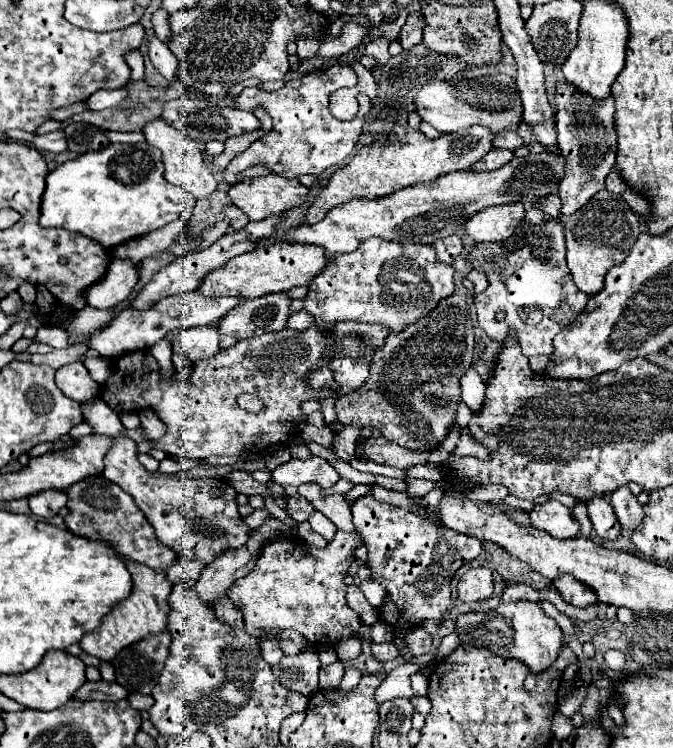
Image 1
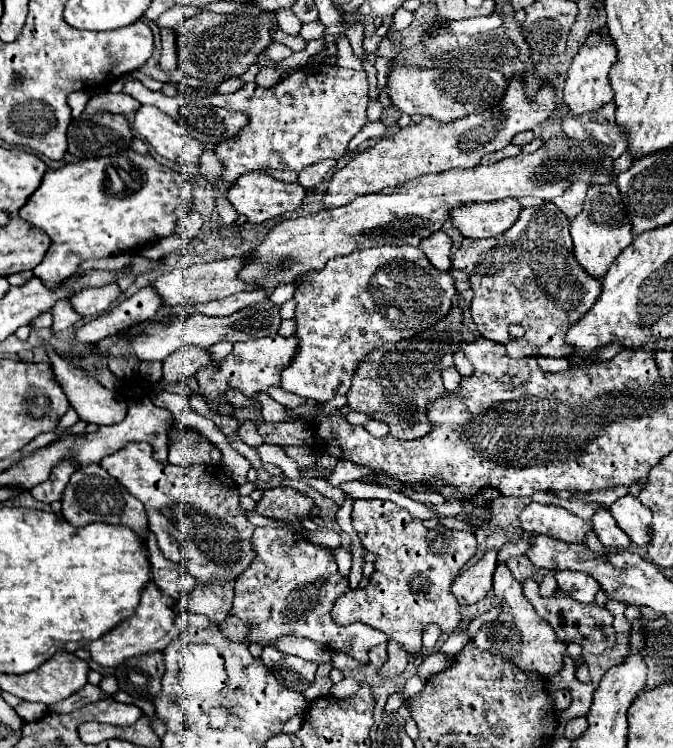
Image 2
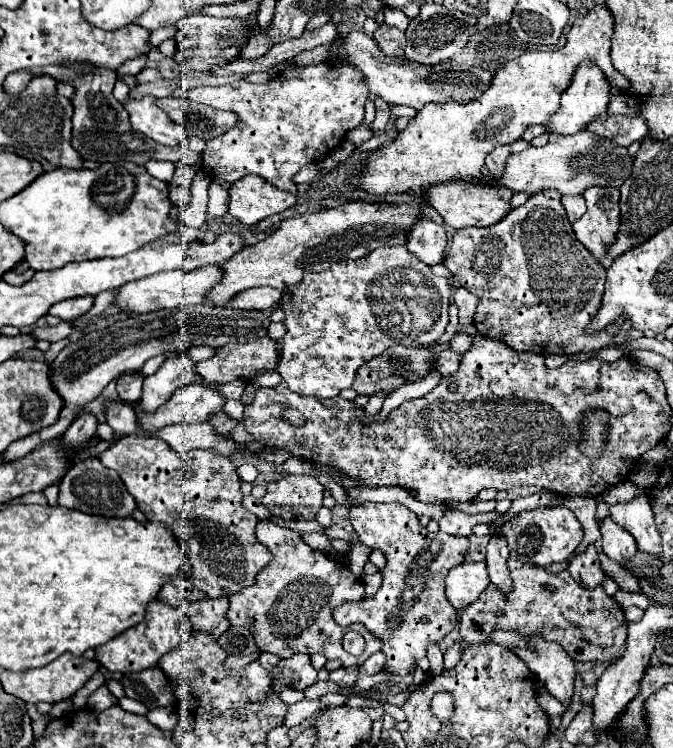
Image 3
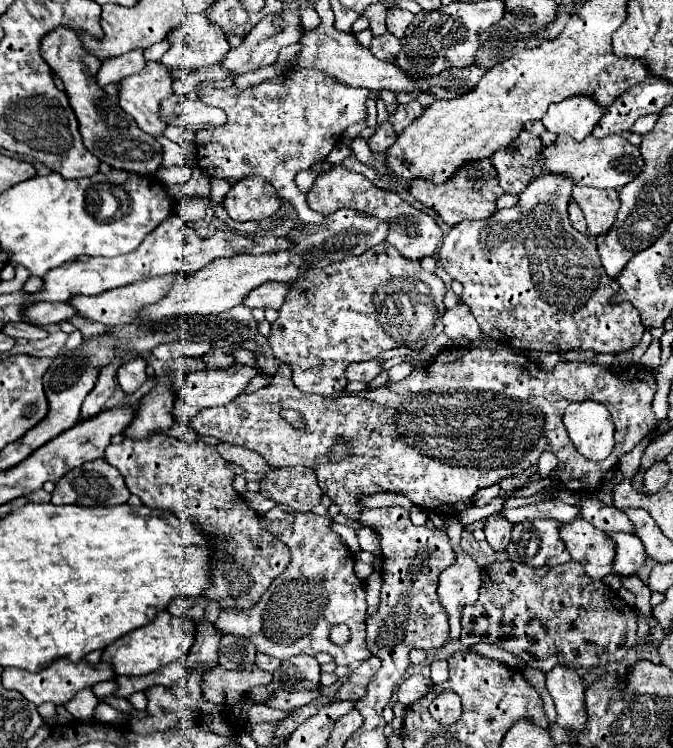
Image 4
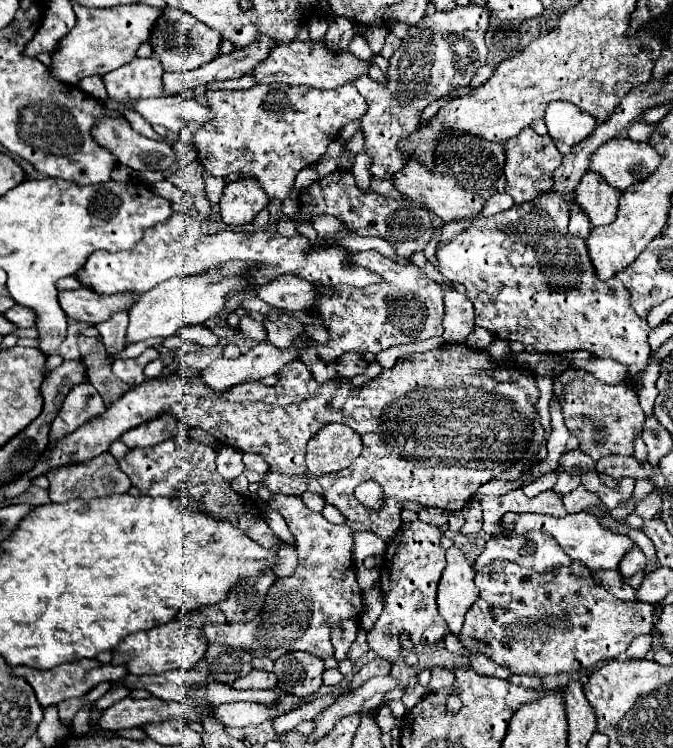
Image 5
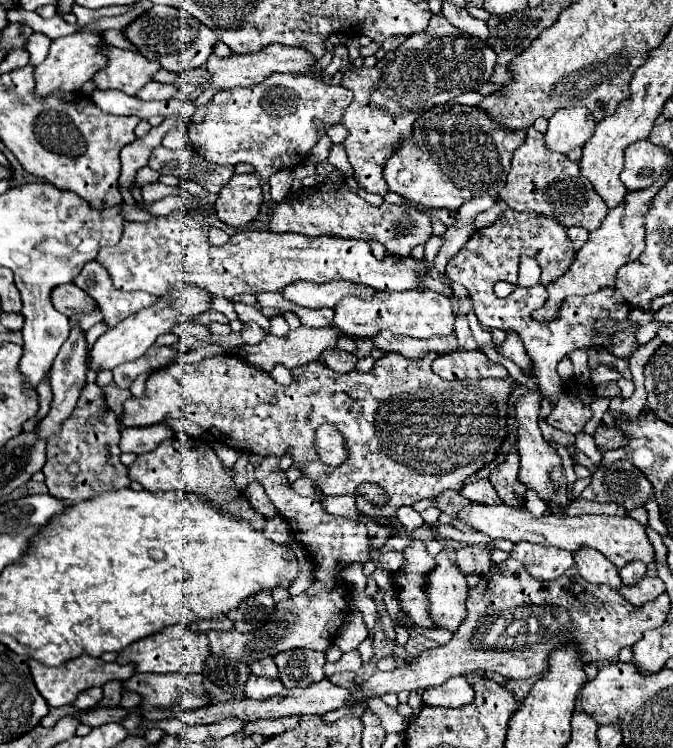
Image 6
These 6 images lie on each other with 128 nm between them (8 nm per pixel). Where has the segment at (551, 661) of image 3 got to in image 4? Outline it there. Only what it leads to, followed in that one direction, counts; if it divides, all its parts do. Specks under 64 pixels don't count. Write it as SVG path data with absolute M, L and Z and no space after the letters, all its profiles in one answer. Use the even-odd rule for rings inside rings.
M556 666L546 672L546 688L556 704L556 722L562 728L572 728L574 732L584 730L586 710L582 678L568 666Z

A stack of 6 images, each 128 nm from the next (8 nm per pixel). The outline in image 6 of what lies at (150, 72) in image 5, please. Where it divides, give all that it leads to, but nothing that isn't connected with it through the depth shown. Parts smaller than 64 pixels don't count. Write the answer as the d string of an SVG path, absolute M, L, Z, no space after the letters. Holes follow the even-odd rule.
M108 48L108 68L98 72L92 80L100 90L122 90L130 96L136 96L144 84L154 80L154 74L160 72L160 64L144 58L138 52Z

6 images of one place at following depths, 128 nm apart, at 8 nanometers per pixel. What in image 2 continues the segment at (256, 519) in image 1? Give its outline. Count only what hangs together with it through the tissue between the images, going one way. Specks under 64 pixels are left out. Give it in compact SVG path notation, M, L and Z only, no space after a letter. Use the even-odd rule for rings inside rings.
M280 486L280 488L264 490L262 500L256 504L256 512L272 520L298 522L310 516L312 506L314 500L304 492L294 490L290 486Z

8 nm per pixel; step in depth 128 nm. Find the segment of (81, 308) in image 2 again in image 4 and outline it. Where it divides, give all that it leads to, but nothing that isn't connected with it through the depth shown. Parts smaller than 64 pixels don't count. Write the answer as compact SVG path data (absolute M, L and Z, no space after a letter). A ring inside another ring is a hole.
M40 302L24 308L24 314L32 324L46 326L46 324L58 324L62 320L68 320L76 314L76 308L72 310L68 302Z

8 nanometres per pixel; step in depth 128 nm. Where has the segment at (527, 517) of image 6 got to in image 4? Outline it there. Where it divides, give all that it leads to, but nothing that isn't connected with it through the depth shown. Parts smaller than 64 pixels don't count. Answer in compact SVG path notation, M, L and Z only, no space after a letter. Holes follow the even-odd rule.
M576 518L562 528L562 540L572 556L572 560L582 562L584 572L592 580L602 580L612 572L614 544L606 532L594 528L584 518Z

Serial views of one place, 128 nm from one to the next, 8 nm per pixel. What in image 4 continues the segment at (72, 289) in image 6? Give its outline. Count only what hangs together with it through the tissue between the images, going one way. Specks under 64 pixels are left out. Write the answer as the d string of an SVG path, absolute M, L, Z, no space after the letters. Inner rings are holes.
M172 274L172 276L156 276L156 280L140 280L140 284L128 284L124 288L114 288L112 292L104 292L100 296L74 296L72 300L68 300L80 316L94 320L94 322L102 322L106 326L118 326L118 324L130 324L136 320L136 312L140 312L140 308L144 308L144 304L156 304L156 300L160 300L160 296L164 296L164 292L168 292L168 288L172 288L172 280L180 280L182 274Z

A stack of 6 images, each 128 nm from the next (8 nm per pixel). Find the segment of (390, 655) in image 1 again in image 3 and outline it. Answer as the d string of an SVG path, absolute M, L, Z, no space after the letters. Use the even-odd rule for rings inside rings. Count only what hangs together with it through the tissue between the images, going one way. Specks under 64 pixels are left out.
M376 652L374 656L370 656L362 666L360 666L360 674L358 676L372 676L376 672L380 672L386 664L386 656L382 652Z

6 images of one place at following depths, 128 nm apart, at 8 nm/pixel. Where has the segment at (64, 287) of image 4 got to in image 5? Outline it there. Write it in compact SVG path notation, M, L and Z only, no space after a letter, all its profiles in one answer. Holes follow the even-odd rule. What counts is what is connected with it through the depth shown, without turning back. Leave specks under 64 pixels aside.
M174 212L162 224L148 228L144 232L144 238L132 250L116 252L116 254L110 254L106 250L92 252L92 256L88 256L88 262L84 262L84 268L80 268L80 272L76 272L74 276L84 288L96 294L118 294L118 292L142 294L148 288L154 288L156 284L170 280L174 276L200 274L226 260L244 260L258 264L258 270L254 272L254 276L258 276L258 286L278 278L280 274L298 274L308 282L316 282L324 286L350 284L360 288L366 284L382 282L378 274L366 268L346 264L348 252L344 248L312 248L308 254L304 254L306 246L308 240L300 234L296 234L294 238L284 238L280 234L270 234L270 232L252 232L252 234L218 232L206 236L200 234L200 226L194 216Z

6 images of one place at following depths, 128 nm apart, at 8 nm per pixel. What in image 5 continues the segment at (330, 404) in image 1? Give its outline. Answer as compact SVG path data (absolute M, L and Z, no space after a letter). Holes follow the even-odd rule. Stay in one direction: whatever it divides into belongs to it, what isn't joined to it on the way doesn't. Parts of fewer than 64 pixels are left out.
M376 250L368 252L352 252L352 260L360 264L362 268L368 268L370 272L376 272L382 276L382 284L372 284L366 288L326 288L322 290L322 298L310 308L310 314L318 316L328 330L328 344L320 344L306 336L304 324L296 320L294 316L280 314L276 322L264 320L264 326L268 330L268 342L276 348L292 348L298 340L304 340L306 344L298 348L300 360L308 366L312 372L312 378L316 382L324 384L328 380L338 380L340 374L336 372L336 360L342 354L356 352L372 352L378 354L390 346L396 344L408 344L416 340L426 340L434 336L442 336L442 316L444 316L444 290L440 284L426 278L426 274L414 266L400 266L392 258L382 256Z

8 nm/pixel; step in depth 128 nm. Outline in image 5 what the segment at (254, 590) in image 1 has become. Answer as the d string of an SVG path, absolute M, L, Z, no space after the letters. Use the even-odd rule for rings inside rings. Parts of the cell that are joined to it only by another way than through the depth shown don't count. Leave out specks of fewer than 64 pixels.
M274 494L268 502L272 510L278 510L292 536L296 540L298 566L292 576L280 578L268 590L262 614L248 624L204 624L204 634L208 642L220 642L228 646L238 646L248 650L252 656L268 656L278 660L280 656L302 650L318 658L328 658L334 654L330 632L338 620L358 620L364 610L362 590L356 582L354 560L352 560L352 528L348 524L330 524L322 514L310 512L302 498ZM358 630L358 636L356 636L356 644L352 644L352 648L350 648L350 652L346 654L346 658L350 658L352 662L358 662L366 652L368 652L370 648L368 648L368 642L366 642L366 632L364 630Z

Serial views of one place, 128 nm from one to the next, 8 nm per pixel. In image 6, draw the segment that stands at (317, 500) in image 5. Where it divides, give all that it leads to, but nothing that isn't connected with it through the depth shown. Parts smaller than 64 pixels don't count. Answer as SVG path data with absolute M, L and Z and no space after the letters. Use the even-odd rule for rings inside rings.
M302 478L302 480L298 480L298 482L290 484L290 486L292 486L292 490L296 490L298 494L308 496L308 498L312 498L312 500L322 500L322 498L324 498L324 496L320 494L320 490L316 488L316 484L314 484L312 480L308 480L308 478Z

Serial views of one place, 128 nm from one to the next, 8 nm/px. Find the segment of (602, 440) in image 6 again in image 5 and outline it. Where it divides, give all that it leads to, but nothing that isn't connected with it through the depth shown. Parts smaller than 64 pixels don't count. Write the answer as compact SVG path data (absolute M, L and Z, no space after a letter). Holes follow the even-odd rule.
M568 368L560 376L554 378L554 398L560 402L562 412L568 412L568 430L572 436L580 440L580 452L592 456L592 460L600 460L608 454L632 456L634 454L634 438L642 430L646 414L638 404L638 394L628 384L604 384L596 380L586 370ZM584 412L598 412L598 434L602 436L604 444L594 444L592 438L596 434L596 422L586 416Z

